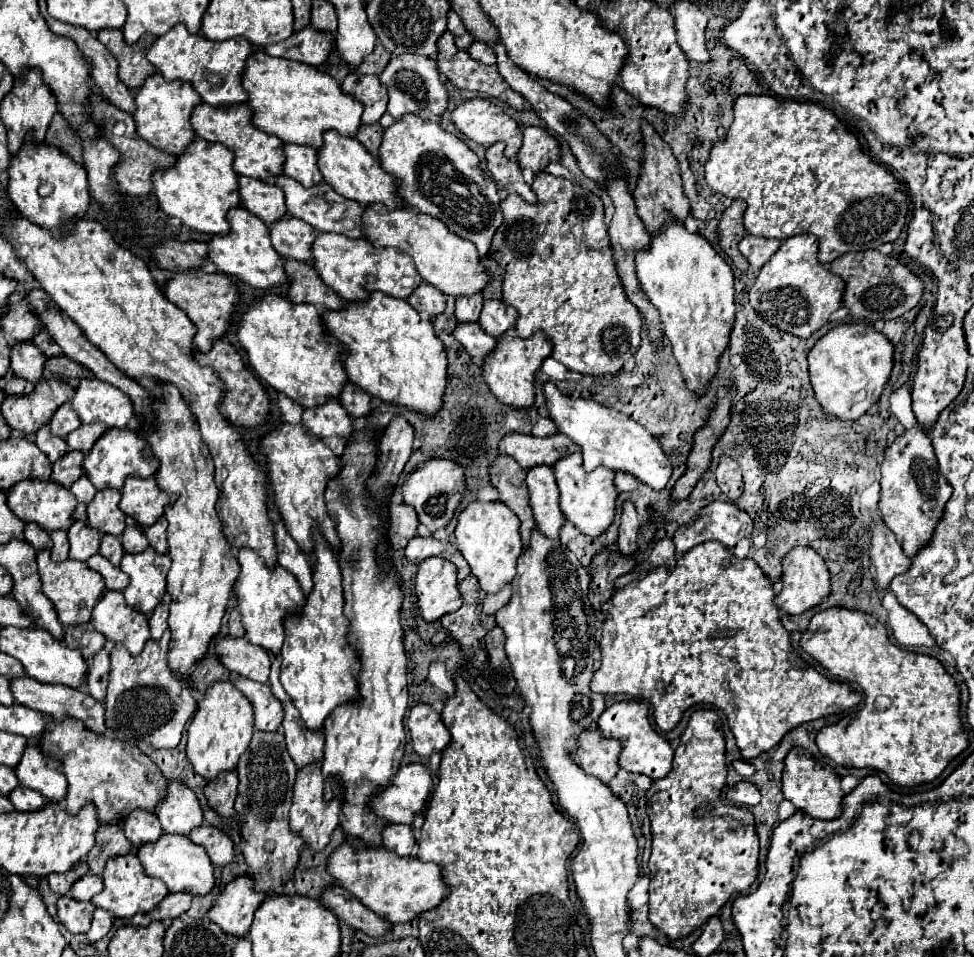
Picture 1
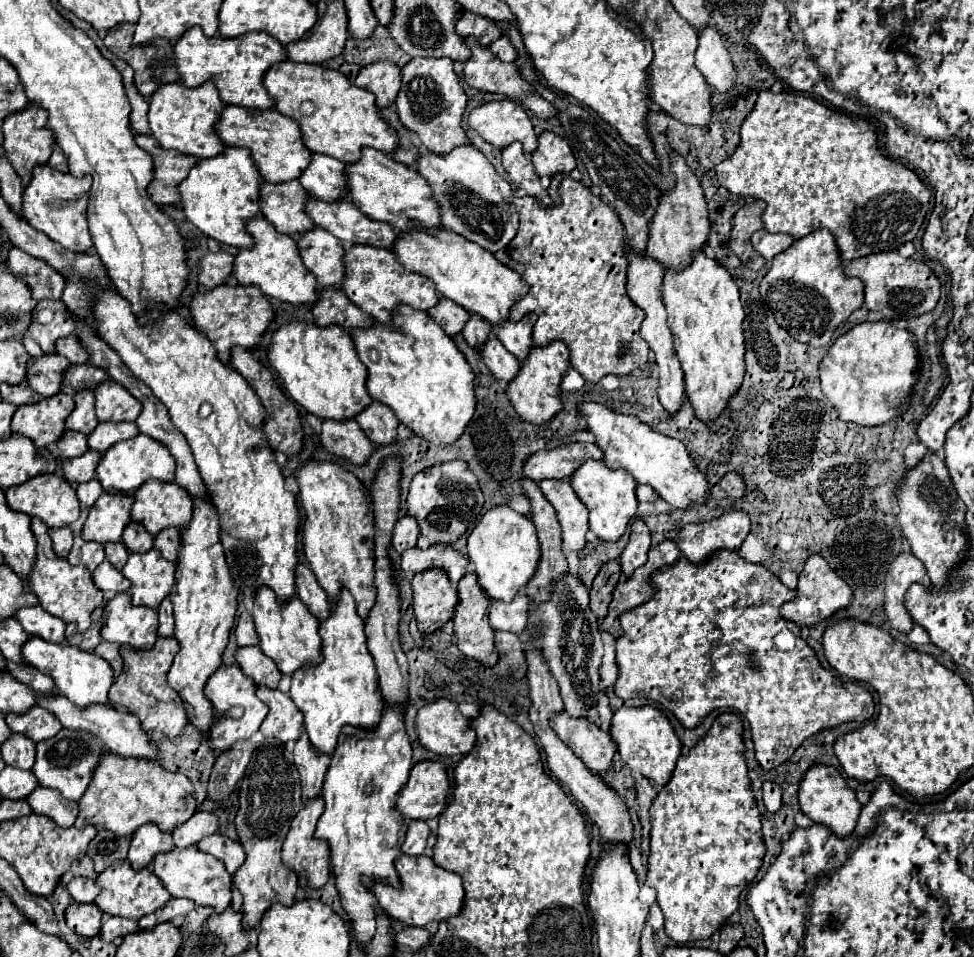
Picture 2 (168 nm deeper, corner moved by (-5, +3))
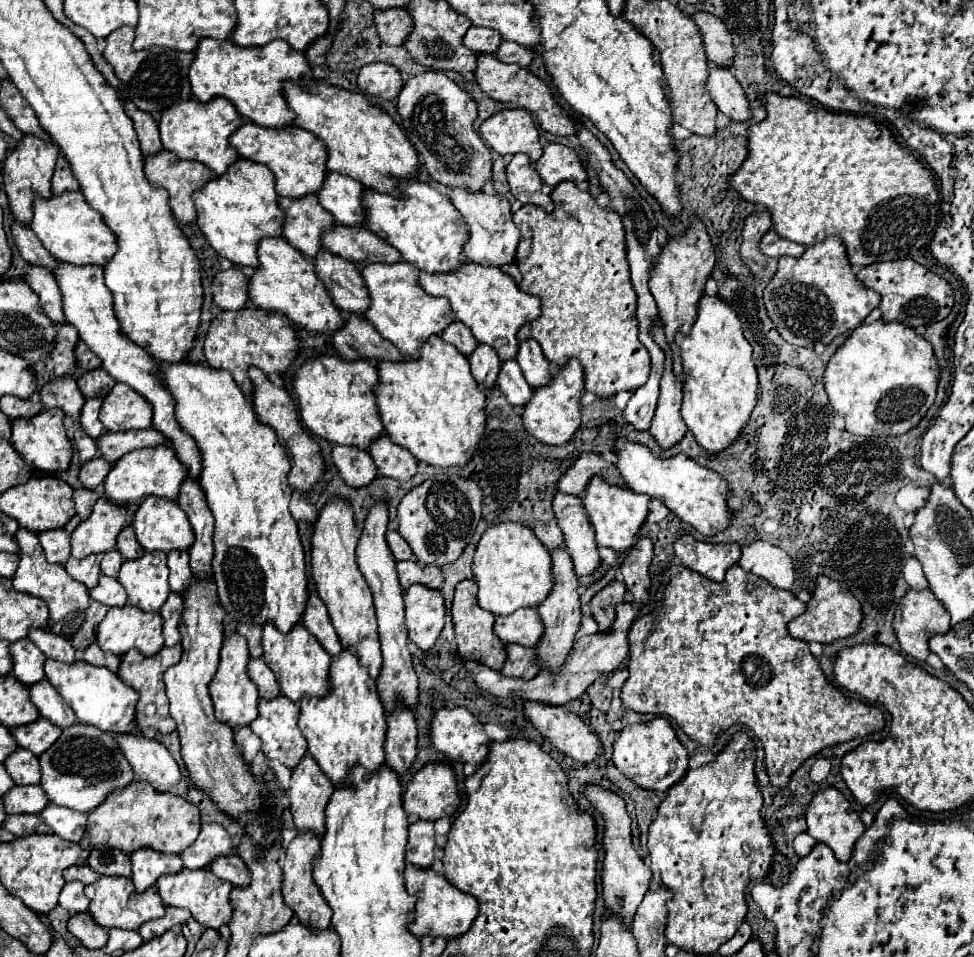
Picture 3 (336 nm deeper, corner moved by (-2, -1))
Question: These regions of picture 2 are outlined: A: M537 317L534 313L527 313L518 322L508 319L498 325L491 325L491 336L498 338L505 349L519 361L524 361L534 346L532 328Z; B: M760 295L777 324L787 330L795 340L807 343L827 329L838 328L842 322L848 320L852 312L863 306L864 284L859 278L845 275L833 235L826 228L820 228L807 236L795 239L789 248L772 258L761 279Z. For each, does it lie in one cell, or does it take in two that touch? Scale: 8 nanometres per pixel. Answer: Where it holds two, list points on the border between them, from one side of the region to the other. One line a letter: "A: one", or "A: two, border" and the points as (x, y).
A: one
B: one

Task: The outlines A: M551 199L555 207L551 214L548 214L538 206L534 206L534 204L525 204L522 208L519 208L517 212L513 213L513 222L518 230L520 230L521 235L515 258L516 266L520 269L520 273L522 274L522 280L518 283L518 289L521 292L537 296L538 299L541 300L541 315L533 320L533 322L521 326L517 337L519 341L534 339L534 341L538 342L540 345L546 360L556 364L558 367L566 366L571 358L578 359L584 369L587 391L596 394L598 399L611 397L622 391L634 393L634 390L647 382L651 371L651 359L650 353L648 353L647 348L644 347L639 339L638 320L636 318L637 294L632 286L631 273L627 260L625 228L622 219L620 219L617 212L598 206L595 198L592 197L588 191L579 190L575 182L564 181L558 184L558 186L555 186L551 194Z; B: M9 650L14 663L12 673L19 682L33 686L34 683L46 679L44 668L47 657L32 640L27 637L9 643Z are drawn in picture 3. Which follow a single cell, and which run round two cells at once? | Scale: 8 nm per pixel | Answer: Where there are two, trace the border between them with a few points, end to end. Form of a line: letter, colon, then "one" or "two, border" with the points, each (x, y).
A: one
B: one

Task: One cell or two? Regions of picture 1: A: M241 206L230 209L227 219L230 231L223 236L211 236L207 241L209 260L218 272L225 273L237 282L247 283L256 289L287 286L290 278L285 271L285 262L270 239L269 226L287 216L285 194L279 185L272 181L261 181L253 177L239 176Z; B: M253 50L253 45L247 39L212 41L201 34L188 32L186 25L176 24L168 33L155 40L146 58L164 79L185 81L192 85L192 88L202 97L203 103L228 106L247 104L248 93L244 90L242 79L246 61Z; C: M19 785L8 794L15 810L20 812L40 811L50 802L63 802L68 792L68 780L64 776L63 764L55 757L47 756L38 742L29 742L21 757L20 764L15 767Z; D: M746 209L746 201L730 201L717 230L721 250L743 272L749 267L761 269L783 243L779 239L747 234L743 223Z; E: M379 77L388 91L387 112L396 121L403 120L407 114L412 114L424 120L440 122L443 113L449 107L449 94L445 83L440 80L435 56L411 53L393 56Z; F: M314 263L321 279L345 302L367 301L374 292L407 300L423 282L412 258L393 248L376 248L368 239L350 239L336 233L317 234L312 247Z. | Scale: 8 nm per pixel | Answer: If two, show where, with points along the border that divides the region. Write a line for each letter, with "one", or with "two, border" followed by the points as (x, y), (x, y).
A: two, border (240, 207), (246, 208), (255, 214), (268, 226)
B: one
C: two, border (19, 784), (40, 792), (50, 801)
D: two, border (747, 234), (739, 241), (738, 249), (747, 260), (749, 266)
E: one
F: one

